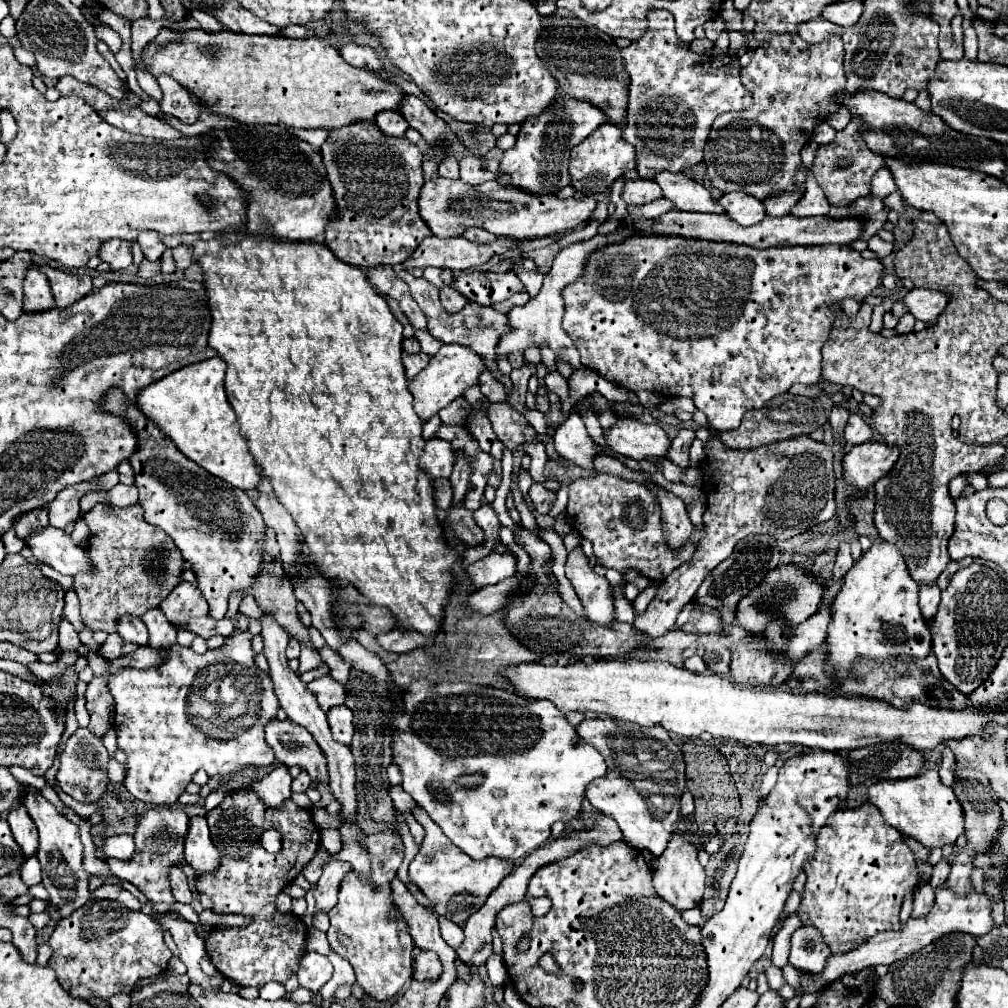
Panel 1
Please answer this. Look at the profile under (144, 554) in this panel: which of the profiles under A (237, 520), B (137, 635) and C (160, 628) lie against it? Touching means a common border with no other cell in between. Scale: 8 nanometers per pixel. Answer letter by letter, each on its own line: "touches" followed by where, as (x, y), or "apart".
A: touches (163, 531)
B: touches (125, 615)
C: touches (148, 611)

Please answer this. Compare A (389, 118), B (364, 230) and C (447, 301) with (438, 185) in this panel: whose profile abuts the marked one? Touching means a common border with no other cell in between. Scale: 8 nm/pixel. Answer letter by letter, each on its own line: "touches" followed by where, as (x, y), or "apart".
A: apart
B: touches (419, 212)
C: apart

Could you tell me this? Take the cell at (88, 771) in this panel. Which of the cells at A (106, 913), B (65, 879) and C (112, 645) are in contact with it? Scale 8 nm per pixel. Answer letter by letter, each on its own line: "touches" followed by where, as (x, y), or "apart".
A: apart
B: apart
C: apart

